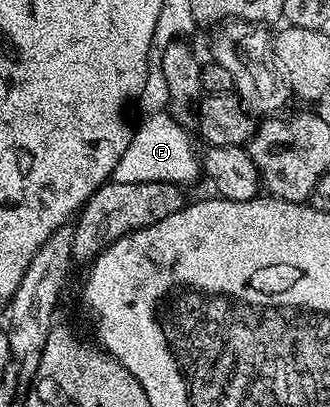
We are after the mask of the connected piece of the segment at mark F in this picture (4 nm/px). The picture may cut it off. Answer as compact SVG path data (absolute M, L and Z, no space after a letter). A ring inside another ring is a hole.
M161 78L150 81L147 101L143 108L147 113L140 124L134 125L131 141L121 154L121 162L117 162L115 175L117 182L169 182L180 186L188 186L201 176L201 160L191 149L191 140L187 137L188 129L171 119L170 111L165 108L165 82Z

